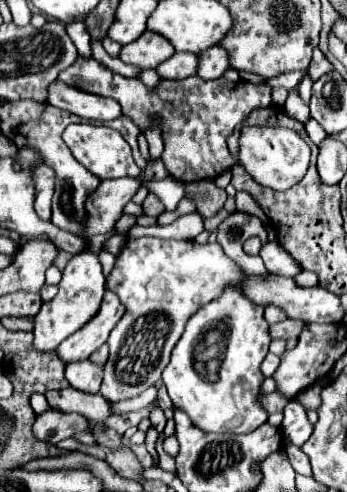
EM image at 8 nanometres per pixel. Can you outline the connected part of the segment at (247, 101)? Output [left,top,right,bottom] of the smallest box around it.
[58,56,272,182]

